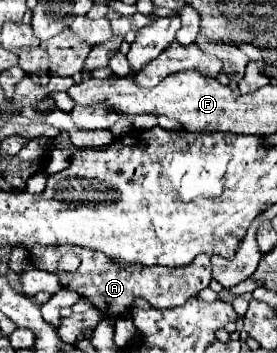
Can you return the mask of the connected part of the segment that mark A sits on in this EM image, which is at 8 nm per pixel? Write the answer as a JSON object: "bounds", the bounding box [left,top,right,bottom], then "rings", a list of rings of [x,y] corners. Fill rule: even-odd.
{"bounds":[30,245,212,319],"rings":[[[34,245],[34,247],[30,247],[30,261],[34,263],[34,267],[58,275],[62,287],[68,287],[68,289],[76,291],[80,297],[86,297],[106,319],[130,317],[130,309],[132,309],[132,303],[136,297],[146,299],[156,309],[178,307],[182,303],[186,303],[190,297],[196,297],[212,281],[210,257],[208,255],[198,255],[190,265],[178,267],[178,269],[146,267],[140,263],[134,263],[130,267],[118,267],[118,263],[112,261],[108,255],[102,255],[102,253],[92,251],[92,249],[84,249],[84,247],[76,247],[76,245],[54,245],[54,247]],[[66,251],[74,251],[82,257],[82,265],[74,273],[58,271],[58,259]]]}

